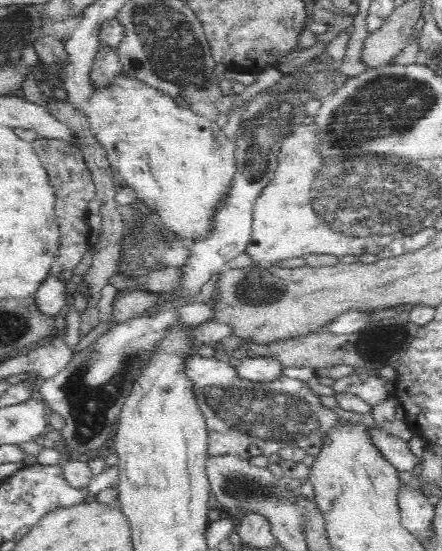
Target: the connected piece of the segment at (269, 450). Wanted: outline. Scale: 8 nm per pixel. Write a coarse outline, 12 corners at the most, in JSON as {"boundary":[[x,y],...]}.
{"boundary":[[192,354],[209,456],[297,446],[341,420],[307,382]]}

